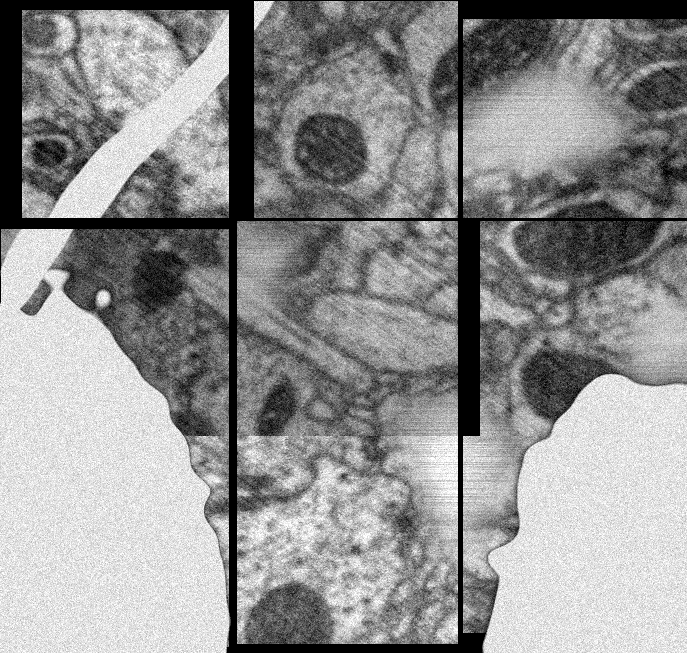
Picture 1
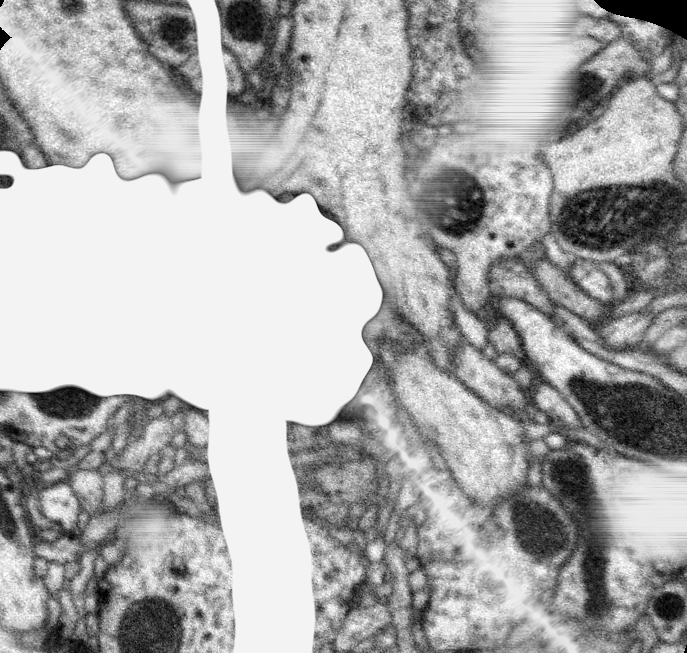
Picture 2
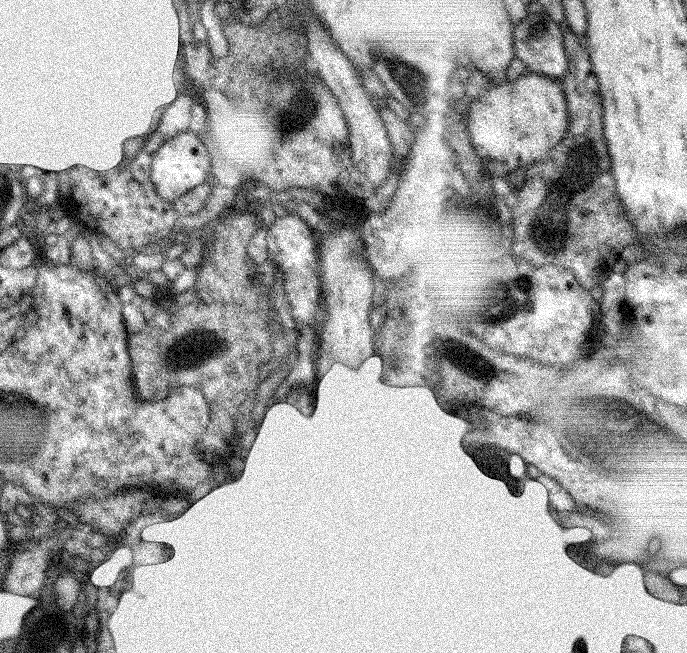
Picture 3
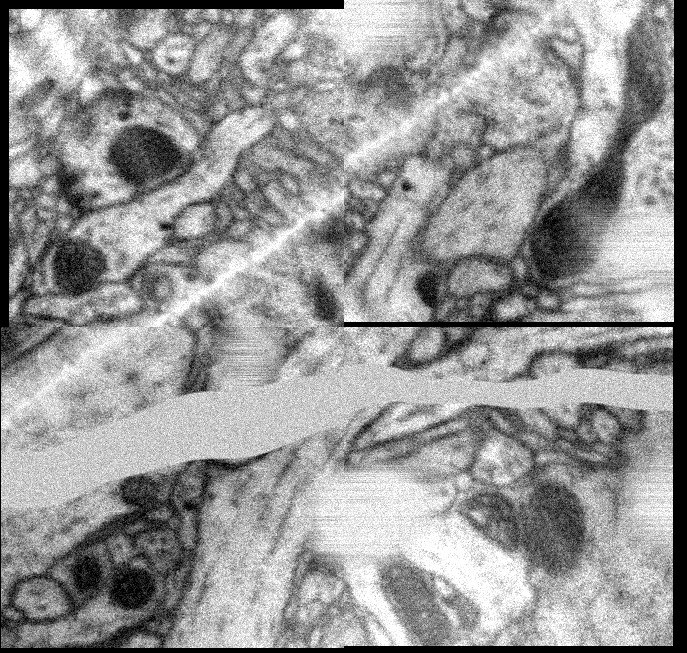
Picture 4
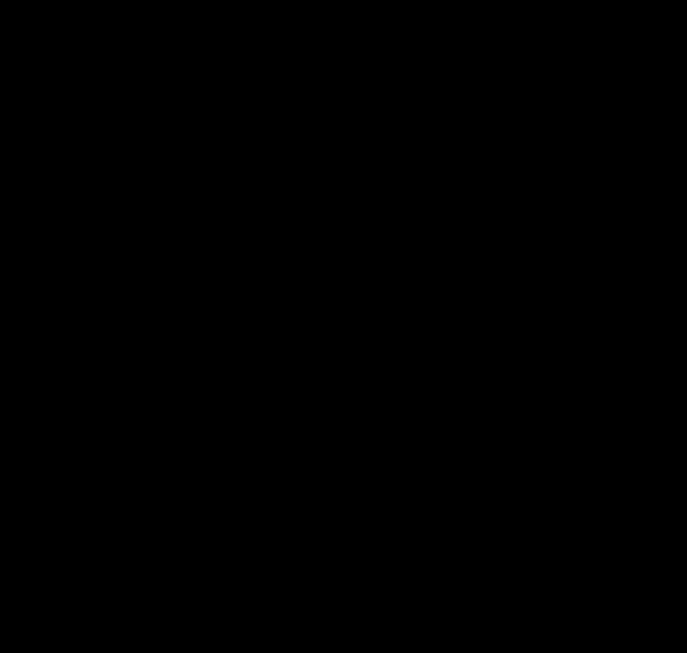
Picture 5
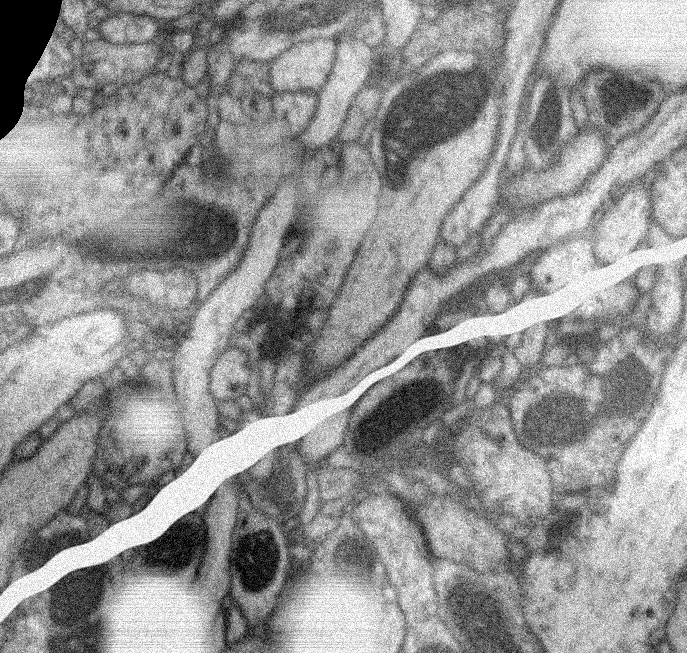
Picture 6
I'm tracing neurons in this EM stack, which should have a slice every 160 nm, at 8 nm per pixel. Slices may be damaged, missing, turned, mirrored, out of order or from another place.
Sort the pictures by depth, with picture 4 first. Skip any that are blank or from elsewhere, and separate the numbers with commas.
4, 2, 1, 3, 6

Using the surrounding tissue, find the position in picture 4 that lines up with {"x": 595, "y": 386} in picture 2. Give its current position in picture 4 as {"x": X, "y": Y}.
{"x": 558, "y": 336}

